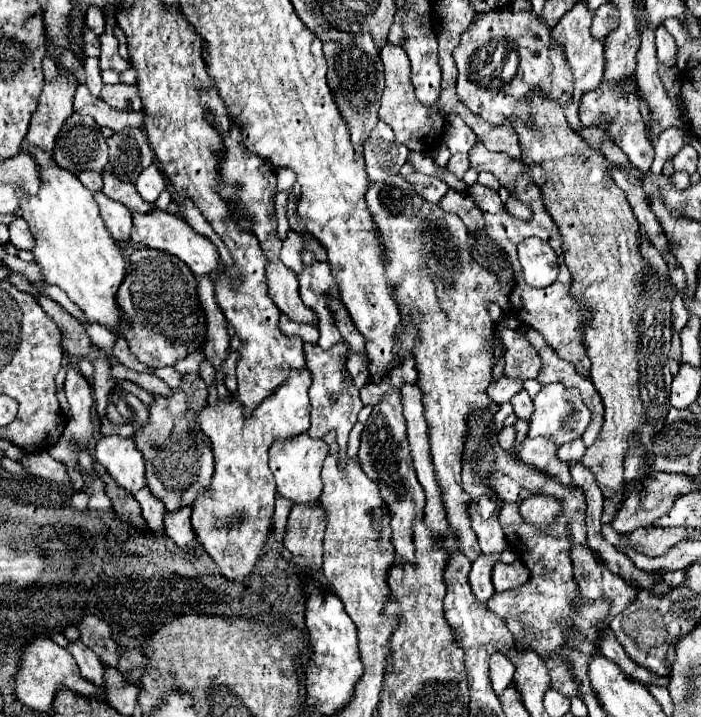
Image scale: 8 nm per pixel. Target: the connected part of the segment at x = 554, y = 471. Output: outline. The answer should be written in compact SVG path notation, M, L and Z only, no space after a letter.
M527 437L523 445L517 449L517 455L523 463L531 465L531 469L555 477L565 487L573 487L569 465L555 457L555 445L551 445L551 441L547 441L545 437Z

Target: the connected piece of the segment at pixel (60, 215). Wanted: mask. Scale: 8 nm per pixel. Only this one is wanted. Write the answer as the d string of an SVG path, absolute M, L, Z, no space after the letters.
M27 141L21 143L21 151L29 153L39 167L39 193L27 195L19 191L17 195L21 217L29 223L35 237L33 255L35 263L43 269L43 281L61 287L71 301L83 309L89 323L101 323L115 335L123 335L115 293L127 273L127 263L103 225L93 193L77 179L77 175L61 169L51 153L35 149Z

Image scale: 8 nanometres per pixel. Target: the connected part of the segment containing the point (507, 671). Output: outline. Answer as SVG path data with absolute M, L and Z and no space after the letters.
M503 653L491 655L491 683L495 693L503 693L503 689L511 683L513 673L515 673L515 665Z

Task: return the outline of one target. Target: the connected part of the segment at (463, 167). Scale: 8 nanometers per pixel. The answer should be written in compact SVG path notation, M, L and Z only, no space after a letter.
M457 153L457 155L453 155L451 159L449 159L449 165L447 165L447 169L451 171L451 173L455 173L455 177L457 179L463 179L463 175L465 175L465 171L469 171L469 155L465 155L465 153Z

